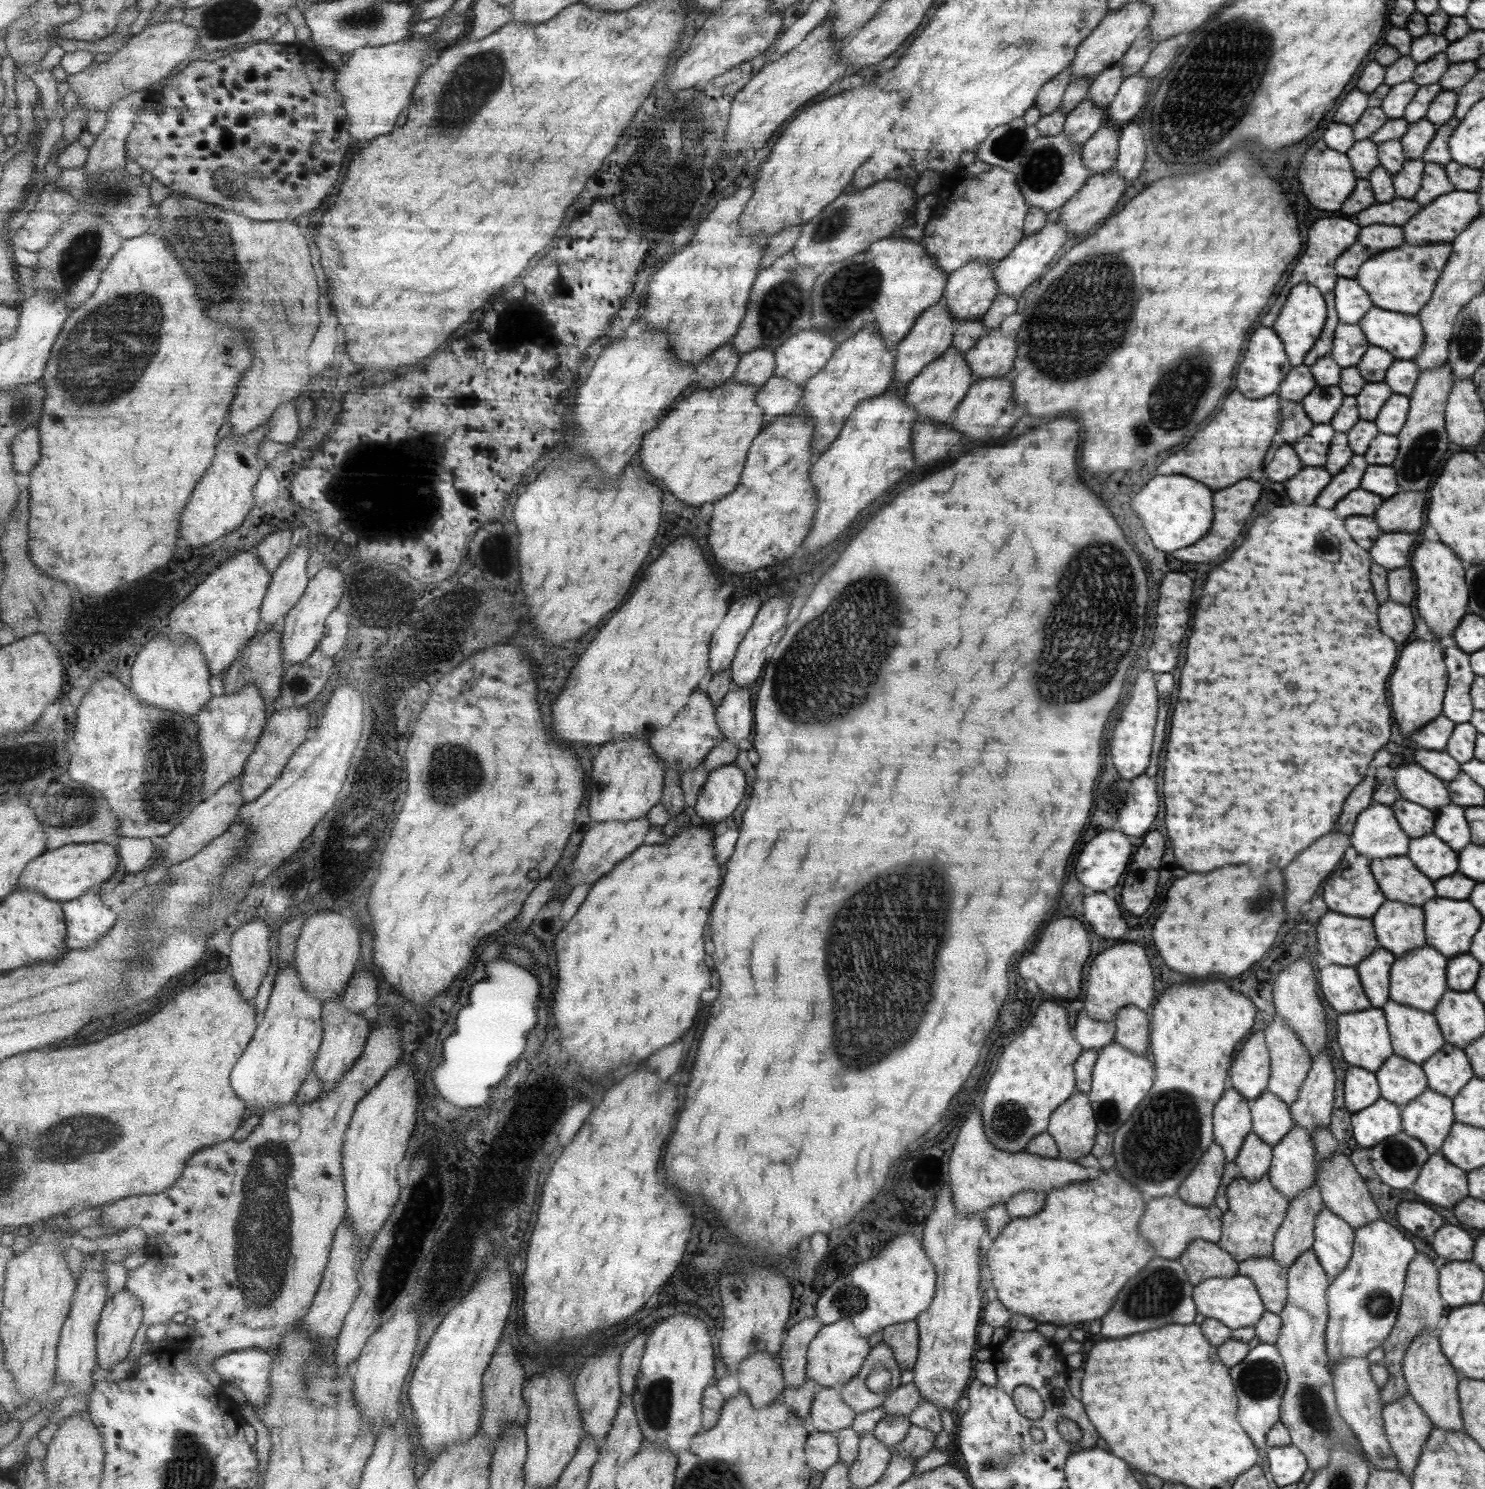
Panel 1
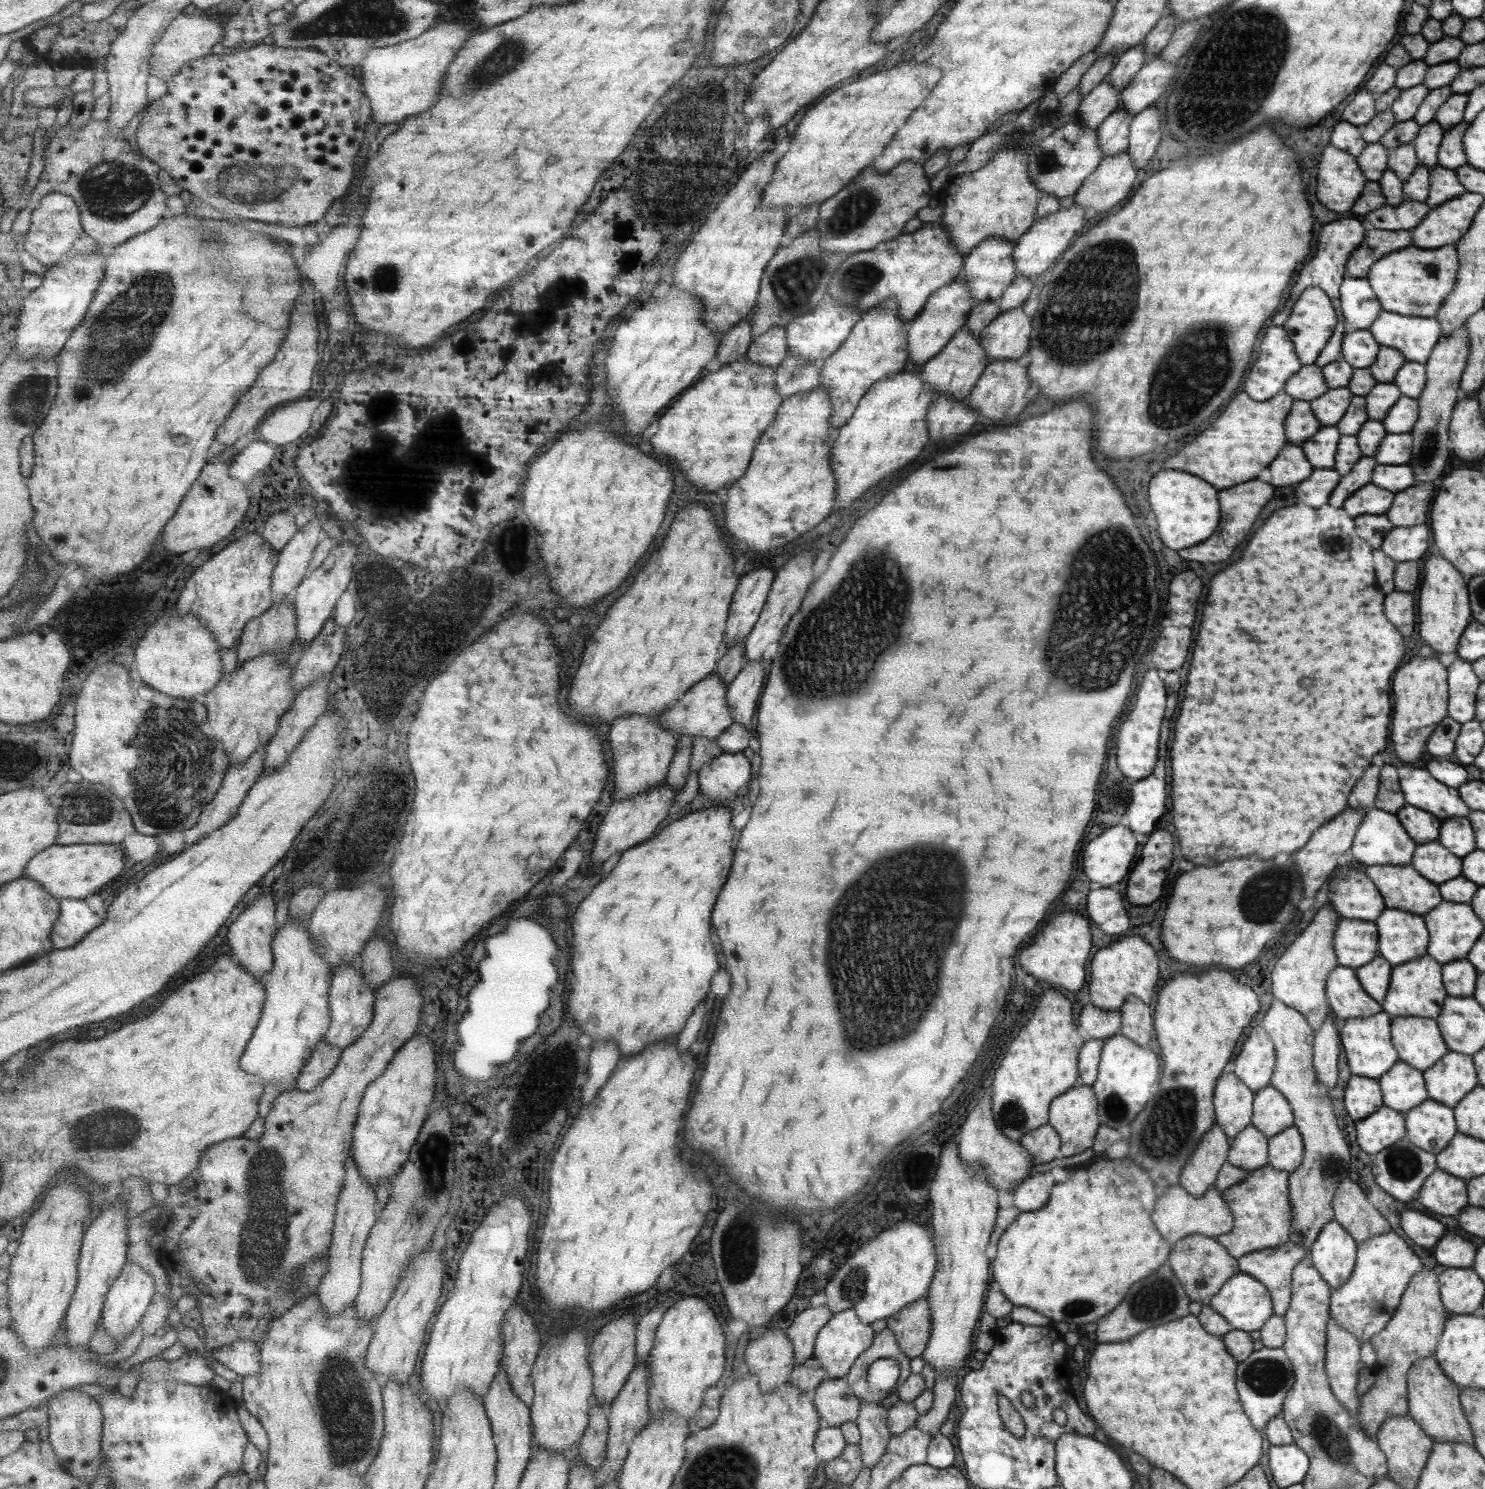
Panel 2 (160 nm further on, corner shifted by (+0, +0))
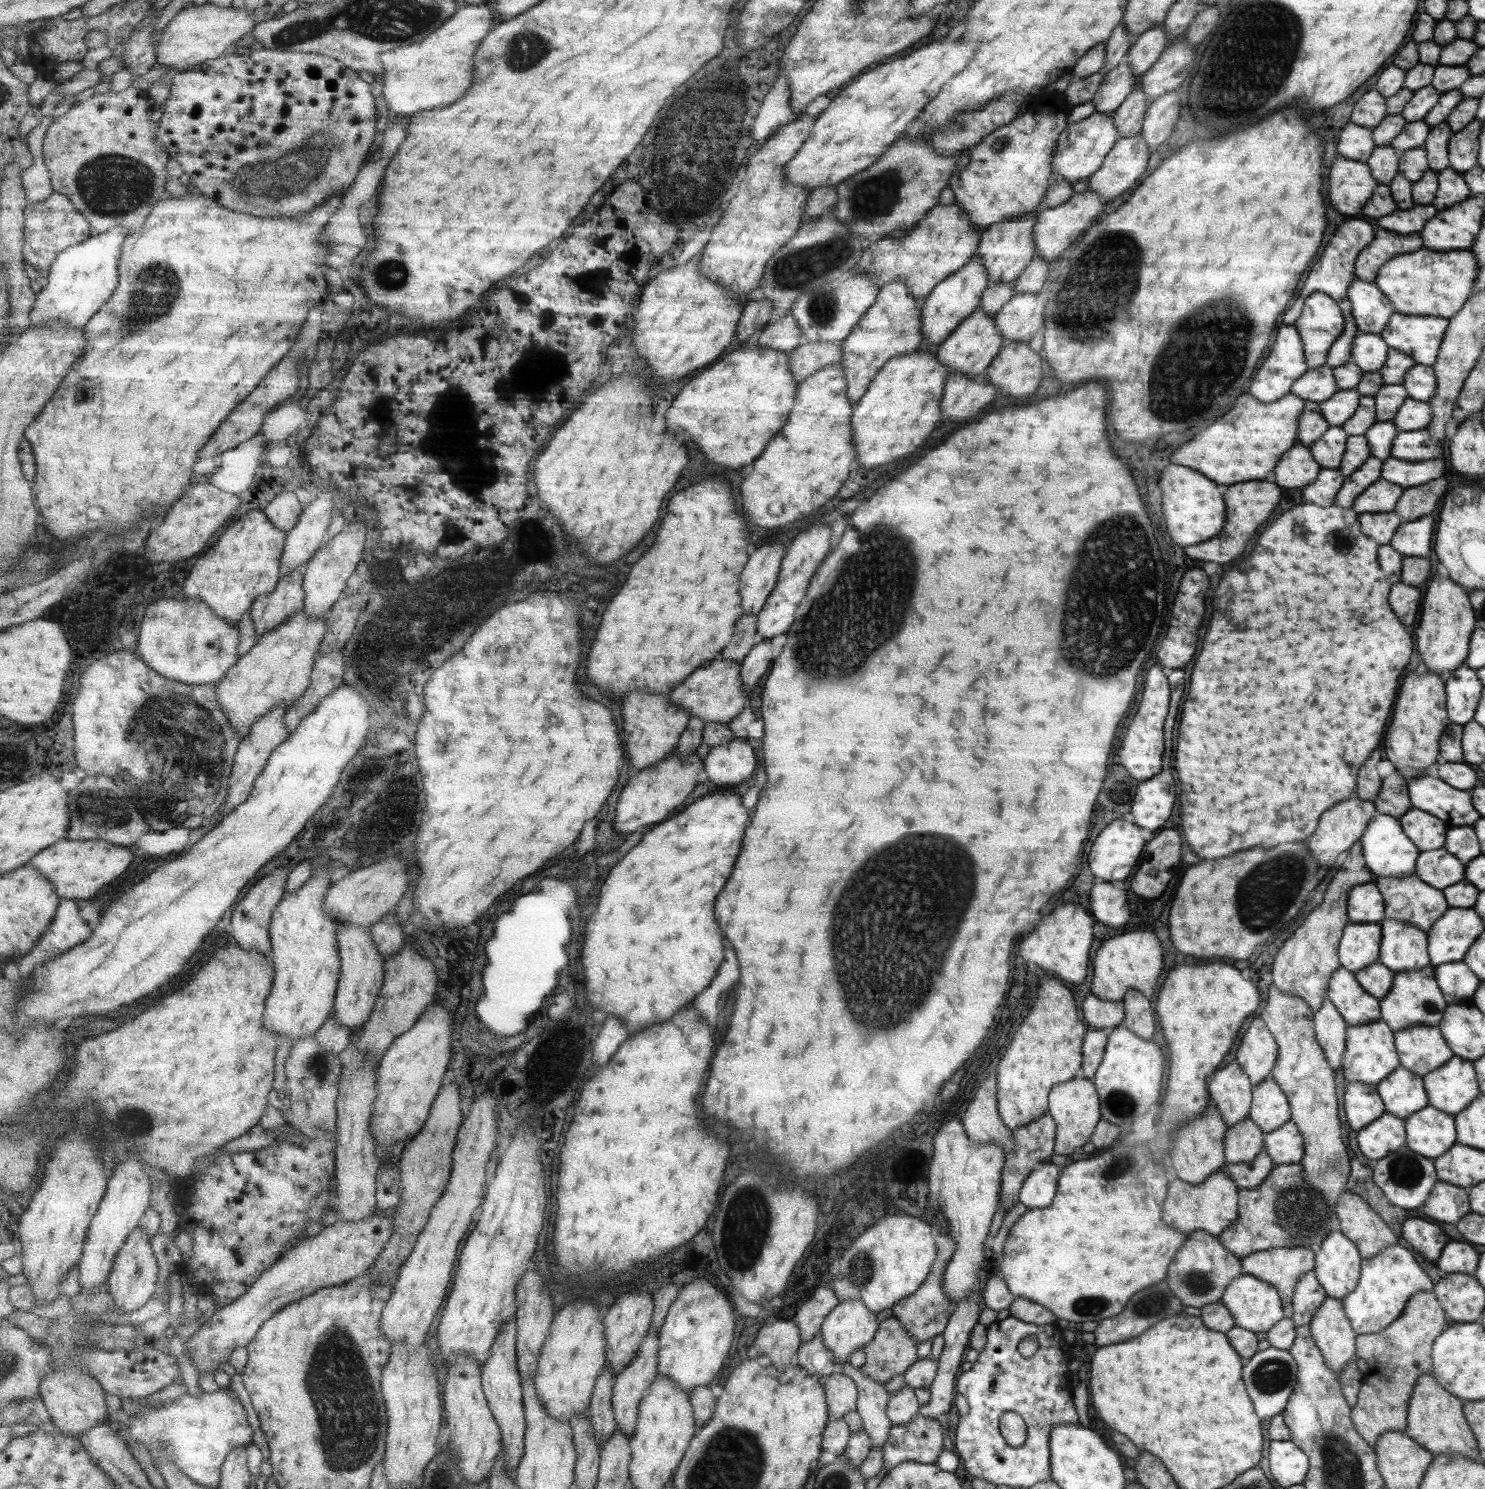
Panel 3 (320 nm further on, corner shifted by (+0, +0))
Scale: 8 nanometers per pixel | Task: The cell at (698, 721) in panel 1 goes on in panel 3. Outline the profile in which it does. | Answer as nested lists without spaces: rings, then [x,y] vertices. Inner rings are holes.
[[[723,658],[704,662],[700,668],[692,670],[676,689],[669,693],[670,702],[687,711],[691,717],[704,722],[728,723],[748,704],[749,695],[745,694],[740,679],[740,662]]]

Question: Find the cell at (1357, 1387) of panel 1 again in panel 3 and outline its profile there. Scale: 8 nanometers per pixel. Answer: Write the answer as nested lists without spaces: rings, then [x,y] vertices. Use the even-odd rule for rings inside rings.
[[[1326,1296],[1309,1327],[1324,1361],[1339,1376],[1356,1354],[1356,1334],[1344,1313],[1343,1303]]]

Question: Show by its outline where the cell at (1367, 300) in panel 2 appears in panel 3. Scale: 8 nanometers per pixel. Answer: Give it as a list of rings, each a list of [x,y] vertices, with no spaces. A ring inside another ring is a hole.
[[[1358,279],[1348,287],[1348,301],[1361,333],[1381,334],[1395,311],[1392,302],[1383,296],[1374,283]]]

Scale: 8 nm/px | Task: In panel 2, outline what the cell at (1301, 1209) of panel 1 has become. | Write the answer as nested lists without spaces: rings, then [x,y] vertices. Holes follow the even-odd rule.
[[[1273,997],[1259,1024],[1275,1044],[1276,1060],[1270,1084],[1284,1095],[1292,1108],[1292,1126],[1300,1132],[1304,1144],[1304,1160],[1300,1168],[1288,1174],[1288,1195],[1292,1204],[1289,1242],[1308,1249],[1319,1237],[1320,1230],[1335,1218],[1332,1198],[1340,1182],[1348,1178],[1349,1146],[1335,1124],[1328,1088],[1316,1077],[1312,1063],[1315,1032],[1307,1019],[1300,1011]]]

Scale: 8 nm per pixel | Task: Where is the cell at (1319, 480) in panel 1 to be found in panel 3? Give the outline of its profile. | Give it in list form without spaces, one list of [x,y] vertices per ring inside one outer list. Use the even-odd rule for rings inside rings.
[[[1321,470],[1317,480],[1303,488],[1303,498],[1317,506],[1331,506],[1343,484],[1343,476],[1337,470]]]

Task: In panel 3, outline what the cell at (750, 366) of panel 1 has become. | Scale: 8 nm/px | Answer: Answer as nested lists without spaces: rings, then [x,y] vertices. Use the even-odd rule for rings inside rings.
[[[790,311],[784,317],[773,317],[766,323],[758,337],[757,347],[780,350],[789,354],[795,347],[806,342],[805,335]]]

